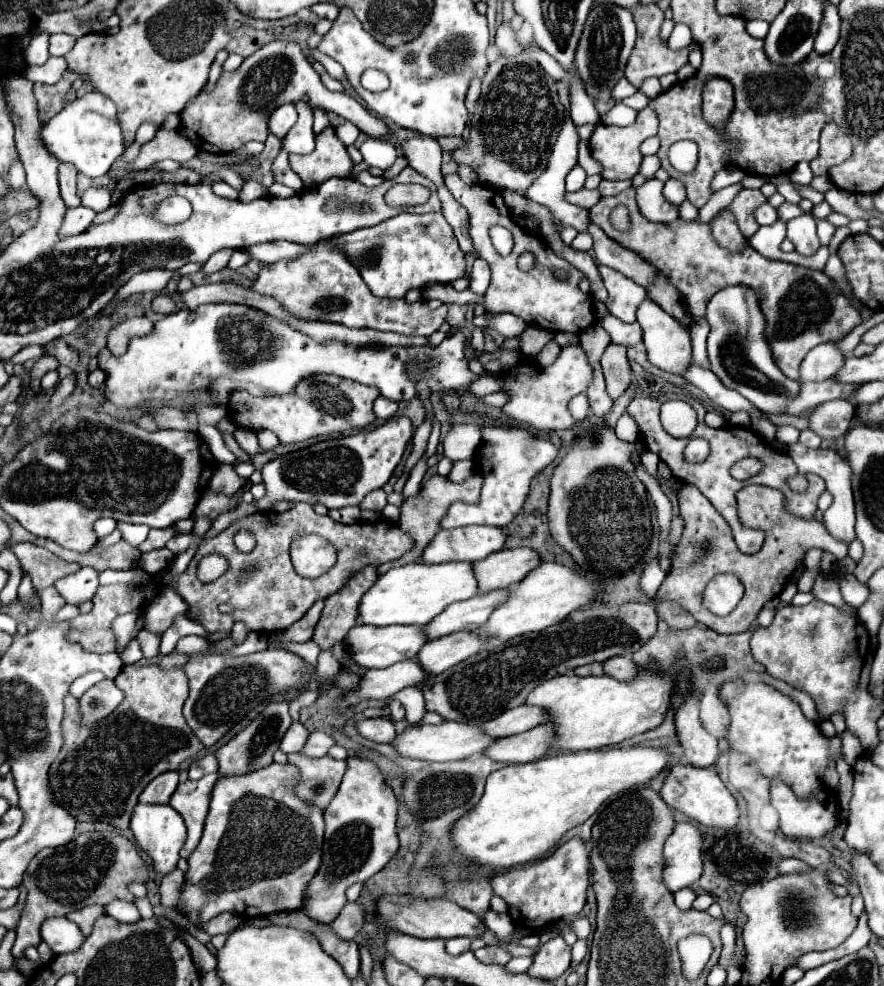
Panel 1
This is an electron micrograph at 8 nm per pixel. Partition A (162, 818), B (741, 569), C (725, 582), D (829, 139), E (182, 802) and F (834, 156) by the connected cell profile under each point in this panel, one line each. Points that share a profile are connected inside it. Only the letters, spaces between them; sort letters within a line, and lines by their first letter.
A
B
C
D F
E

